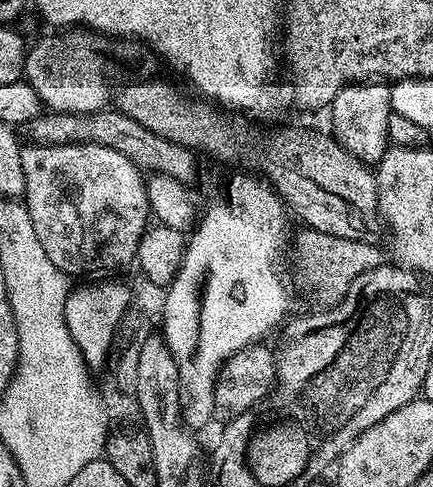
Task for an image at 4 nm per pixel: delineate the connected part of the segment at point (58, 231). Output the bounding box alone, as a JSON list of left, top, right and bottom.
[21,143,152,277]

